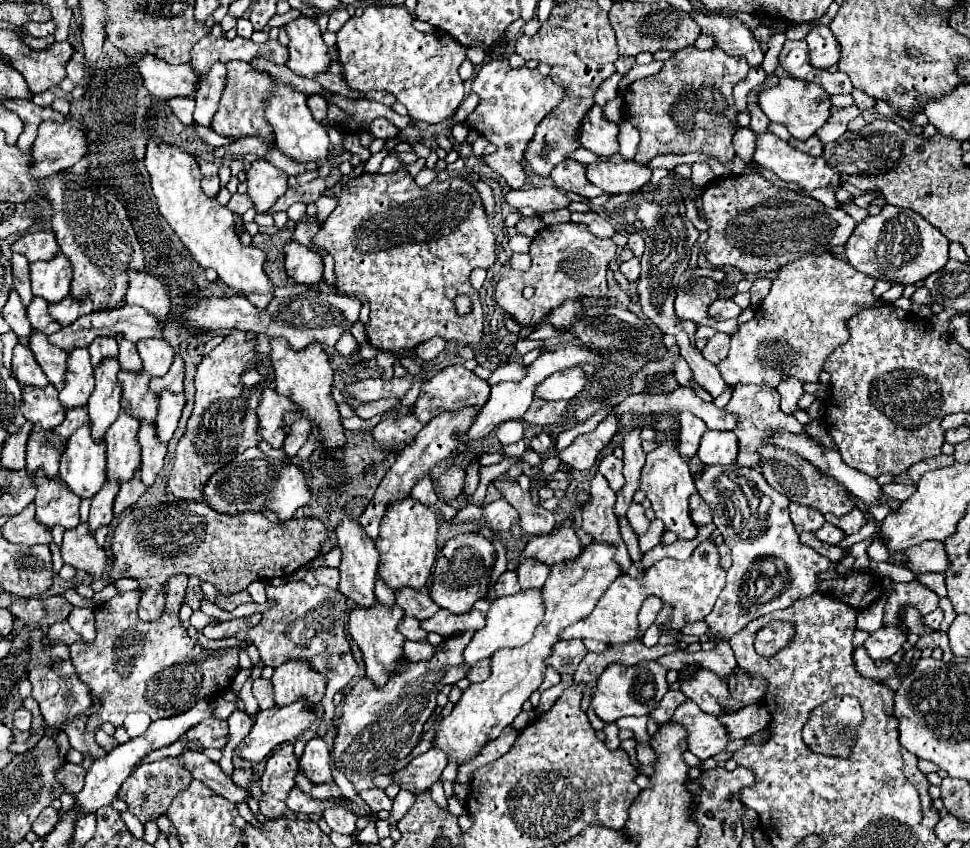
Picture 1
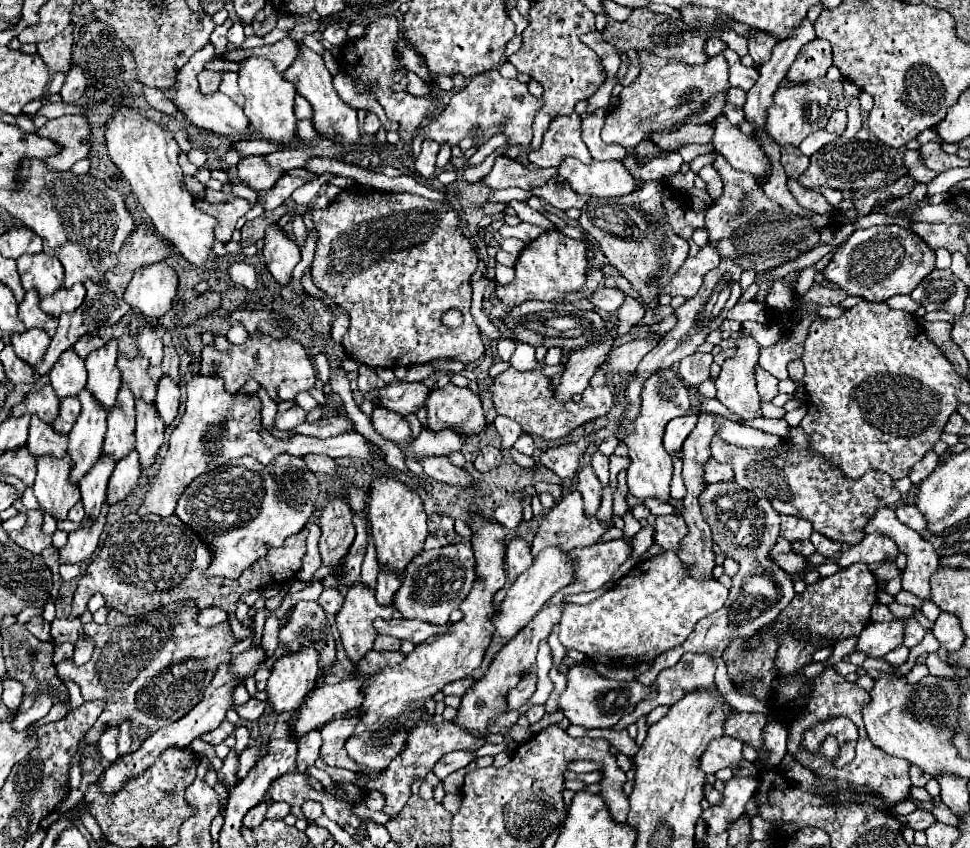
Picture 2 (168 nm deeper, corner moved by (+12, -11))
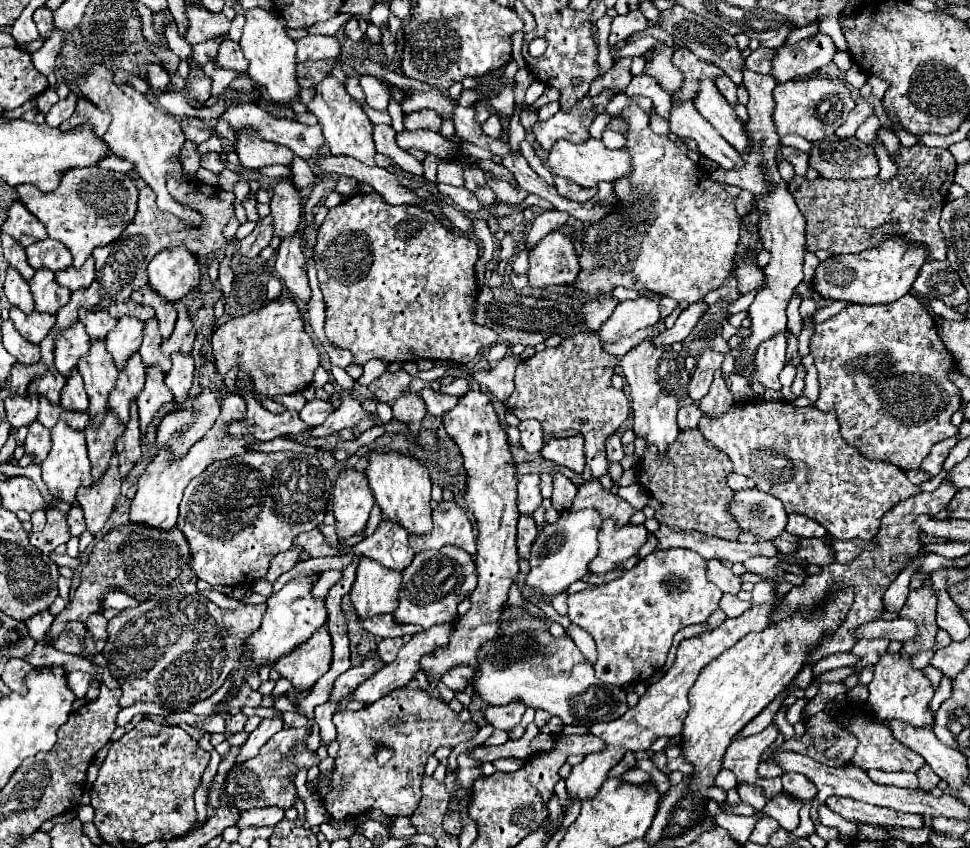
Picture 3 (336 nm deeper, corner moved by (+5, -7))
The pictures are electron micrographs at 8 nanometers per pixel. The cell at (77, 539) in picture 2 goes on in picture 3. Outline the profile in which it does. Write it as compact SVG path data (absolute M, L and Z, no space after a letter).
M114 459L114 465L110 465L106 477L102 477L102 485L92 485L90 489L82 489L82 493L78 493L78 503L84 509L86 529L90 533L102 531L104 523L112 515L120 497L120 483L118 461Z

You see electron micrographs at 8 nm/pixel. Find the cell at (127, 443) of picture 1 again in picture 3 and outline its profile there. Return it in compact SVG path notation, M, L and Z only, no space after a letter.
M136 353L136 357L130 357L130 365L126 365L126 369L118 375L118 385L114 387L114 393L110 393L110 409L122 425L128 423L130 403L142 393L144 375L144 365Z

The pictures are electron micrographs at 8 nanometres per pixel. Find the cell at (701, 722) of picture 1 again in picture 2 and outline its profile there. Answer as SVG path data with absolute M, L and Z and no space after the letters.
M721 737L711 741L707 751L701 757L701 769L709 775L713 775L719 769L733 769L739 767L743 759L743 741L733 737Z

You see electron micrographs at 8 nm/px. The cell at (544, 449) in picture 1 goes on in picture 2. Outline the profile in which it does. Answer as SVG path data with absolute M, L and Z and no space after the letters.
M521 433L521 437L515 441L515 445L513 445L519 453L525 453L525 455L533 455L533 451L535 451L535 445L533 445L533 437L531 435L527 435L527 433Z

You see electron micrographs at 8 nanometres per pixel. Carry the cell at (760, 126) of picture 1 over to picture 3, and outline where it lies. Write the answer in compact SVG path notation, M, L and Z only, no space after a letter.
M720 77L718 81L716 81L716 87L718 87L718 91L726 97L726 101L730 103L730 105L738 105L738 97L736 97L736 85L730 81L730 77Z

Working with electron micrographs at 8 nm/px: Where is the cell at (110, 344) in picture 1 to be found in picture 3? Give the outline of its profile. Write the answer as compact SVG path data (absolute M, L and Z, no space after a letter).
M108 311L102 313L80 313L80 321L86 327L86 333L90 335L92 341L106 337L114 327L116 327L116 319L108 315Z

